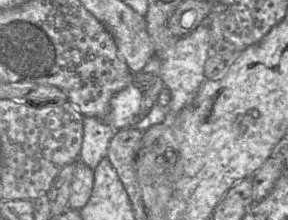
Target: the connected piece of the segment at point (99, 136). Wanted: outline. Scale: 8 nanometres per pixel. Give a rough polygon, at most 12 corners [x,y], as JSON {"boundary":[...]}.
{"boundary":[[83,117],[77,161],[94,169],[106,158],[116,131]]}

